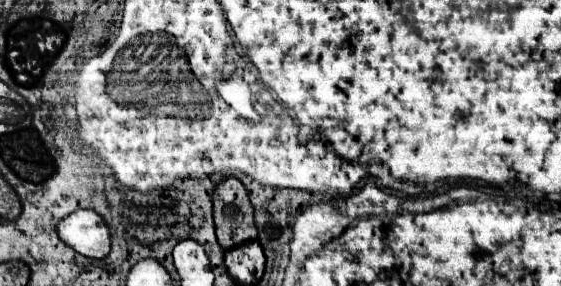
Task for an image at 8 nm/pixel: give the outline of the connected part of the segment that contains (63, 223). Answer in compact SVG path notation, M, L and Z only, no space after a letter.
M77 209L63 217L57 225L57 235L63 243L85 257L103 259L109 253L109 229L101 215L91 209Z

